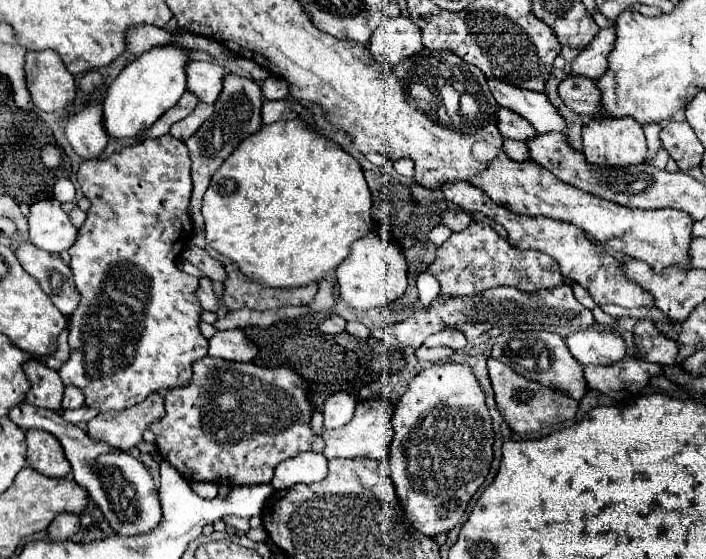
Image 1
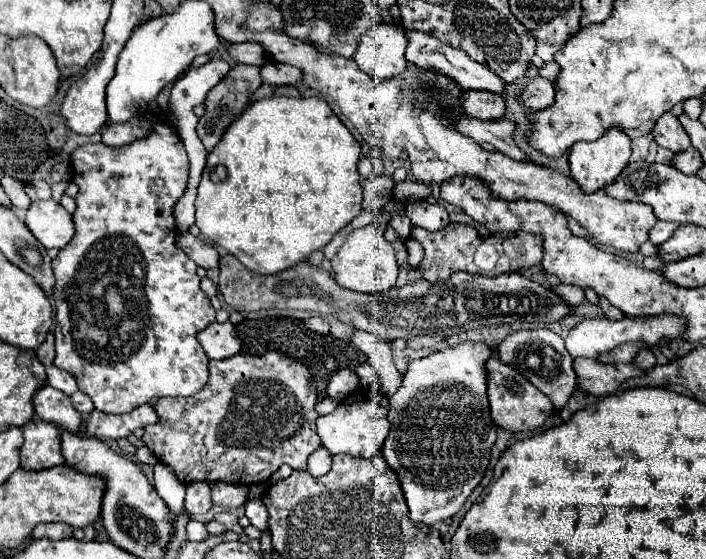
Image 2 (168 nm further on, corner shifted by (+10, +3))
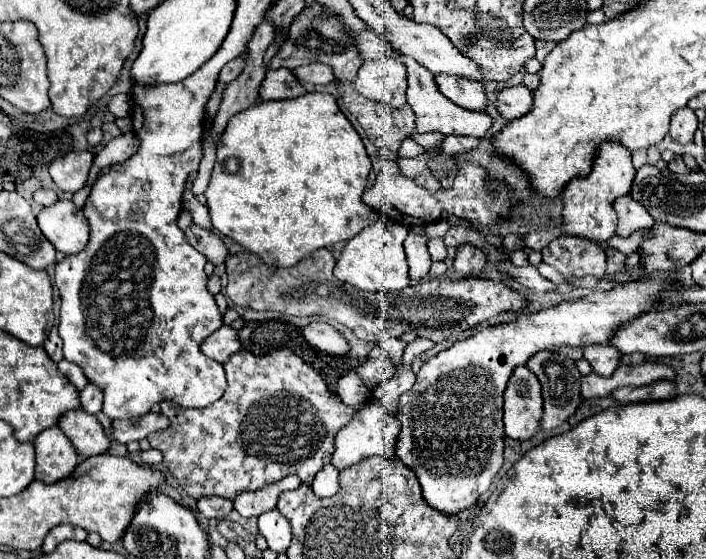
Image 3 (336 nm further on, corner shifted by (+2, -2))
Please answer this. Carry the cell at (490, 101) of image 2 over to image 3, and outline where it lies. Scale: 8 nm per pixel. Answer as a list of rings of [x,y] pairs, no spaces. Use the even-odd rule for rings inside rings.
[[[435,77],[439,91],[451,99],[455,105],[469,109],[469,111],[485,111],[487,95],[481,83],[465,81],[463,77]]]

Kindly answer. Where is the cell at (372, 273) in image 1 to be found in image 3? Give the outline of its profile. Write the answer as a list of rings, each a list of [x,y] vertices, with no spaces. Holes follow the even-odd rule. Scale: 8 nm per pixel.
[[[377,221],[365,227],[343,247],[341,257],[335,265],[337,279],[363,291],[401,291],[409,287],[411,281],[407,275],[407,261],[403,251],[405,237],[407,237],[407,227],[401,223]]]

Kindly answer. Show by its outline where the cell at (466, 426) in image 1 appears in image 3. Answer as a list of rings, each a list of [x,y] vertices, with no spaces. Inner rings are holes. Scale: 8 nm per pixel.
[[[651,273],[649,277],[637,283],[625,283],[613,287],[611,291],[593,291],[589,297],[579,301],[561,303],[557,307],[543,309],[531,317],[519,317],[511,323],[485,327],[477,331],[473,337],[457,341],[453,347],[441,351],[423,363],[417,373],[415,385],[411,391],[403,393],[399,399],[397,419],[401,421],[401,433],[395,445],[395,455],[401,463],[405,463],[419,479],[423,489],[425,503],[445,515],[457,515],[477,503],[477,499],[487,493],[493,477],[503,465],[503,391],[505,385],[517,365],[523,365],[531,353],[537,351],[557,351],[561,345],[593,345],[593,343],[609,343],[615,329],[631,321],[633,317],[655,309],[659,303],[659,293],[665,283],[677,283],[675,273]]]

